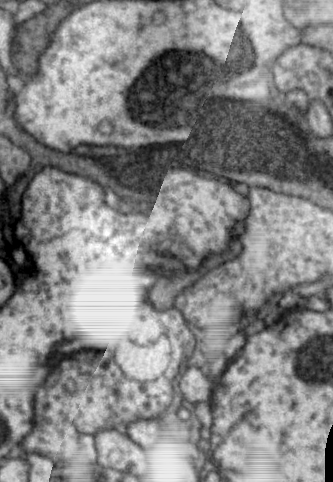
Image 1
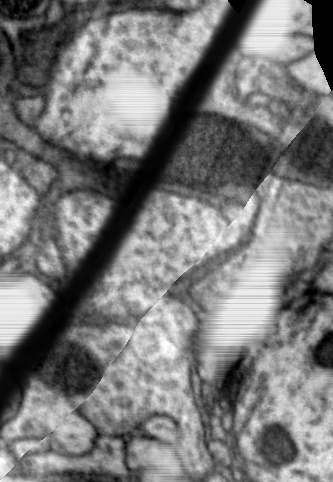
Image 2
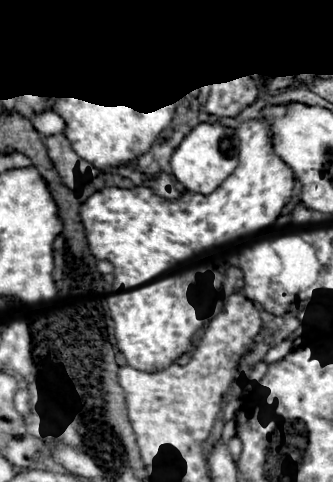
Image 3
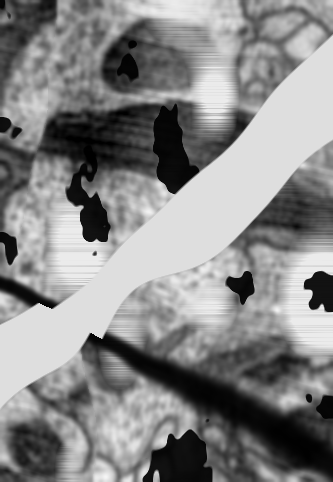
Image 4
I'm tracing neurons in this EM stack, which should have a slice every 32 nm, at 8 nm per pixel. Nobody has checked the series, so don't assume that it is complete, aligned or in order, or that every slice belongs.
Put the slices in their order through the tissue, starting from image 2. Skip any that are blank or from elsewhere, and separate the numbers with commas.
2, 4, 3, 1

